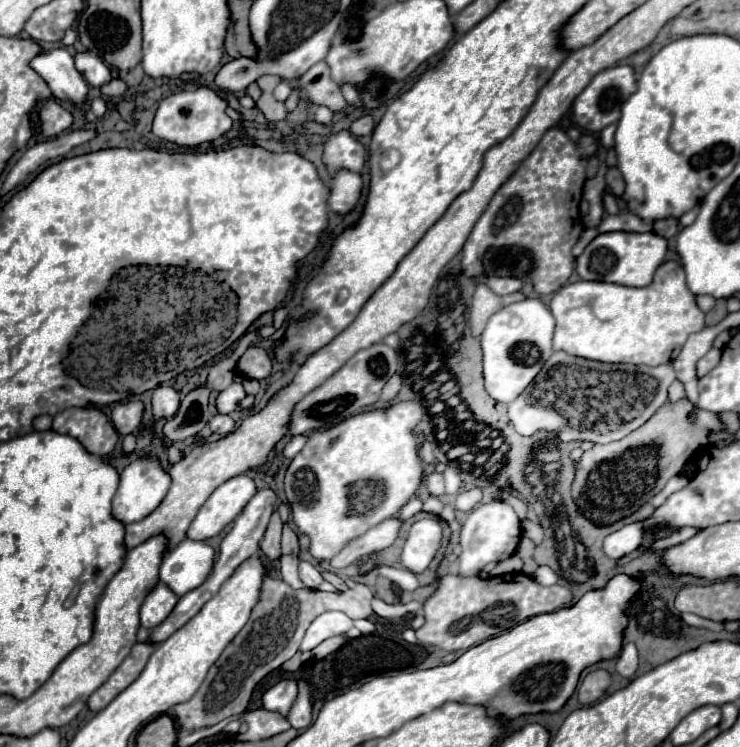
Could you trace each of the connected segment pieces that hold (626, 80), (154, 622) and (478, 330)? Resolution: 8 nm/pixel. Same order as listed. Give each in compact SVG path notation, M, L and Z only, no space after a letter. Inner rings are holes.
M614 66L614 68L606 68L600 74L596 74L592 78L592 82L584 88L584 92L574 100L572 112L574 112L574 120L578 122L578 126L582 126L588 132L600 132L602 128L606 128L612 122L620 120L620 108L624 104L624 100L636 90L636 76L632 66Z
M158 582L144 598L144 604L140 608L140 624L148 630L156 628L172 612L176 602L178 596L164 582Z
M478 284L476 292L474 292L474 302L472 302L472 310L470 310L470 328L474 336L480 336L484 332L484 326L488 322L488 318L498 312L500 308L512 304L512 302L520 302L526 296L520 292L514 292L510 296L498 296L494 294L486 284Z

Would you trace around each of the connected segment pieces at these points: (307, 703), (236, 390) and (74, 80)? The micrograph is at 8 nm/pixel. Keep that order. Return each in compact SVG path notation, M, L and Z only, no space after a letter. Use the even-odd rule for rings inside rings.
M298 682L298 696L288 712L288 722L296 730L304 730L312 724L312 690L308 682Z
M232 382L226 390L222 390L216 398L216 410L218 414L230 414L238 408L238 402L246 396L242 382Z
M52 48L52 50L40 50L30 66L46 80L52 94L62 102L74 102L84 104L88 96L88 84L76 72L74 58L66 48Z

